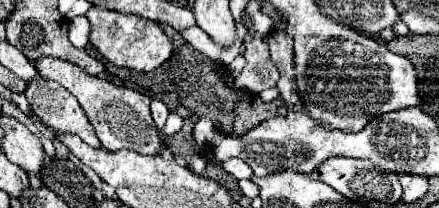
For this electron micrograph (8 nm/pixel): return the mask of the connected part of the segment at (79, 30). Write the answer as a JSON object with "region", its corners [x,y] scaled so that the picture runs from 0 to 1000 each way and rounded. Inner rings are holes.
{"region":[[[175,77],[166,96],[157,96],[157,202],[171,231],[194,231],[203,212],[203,96],[194,77]]]}

